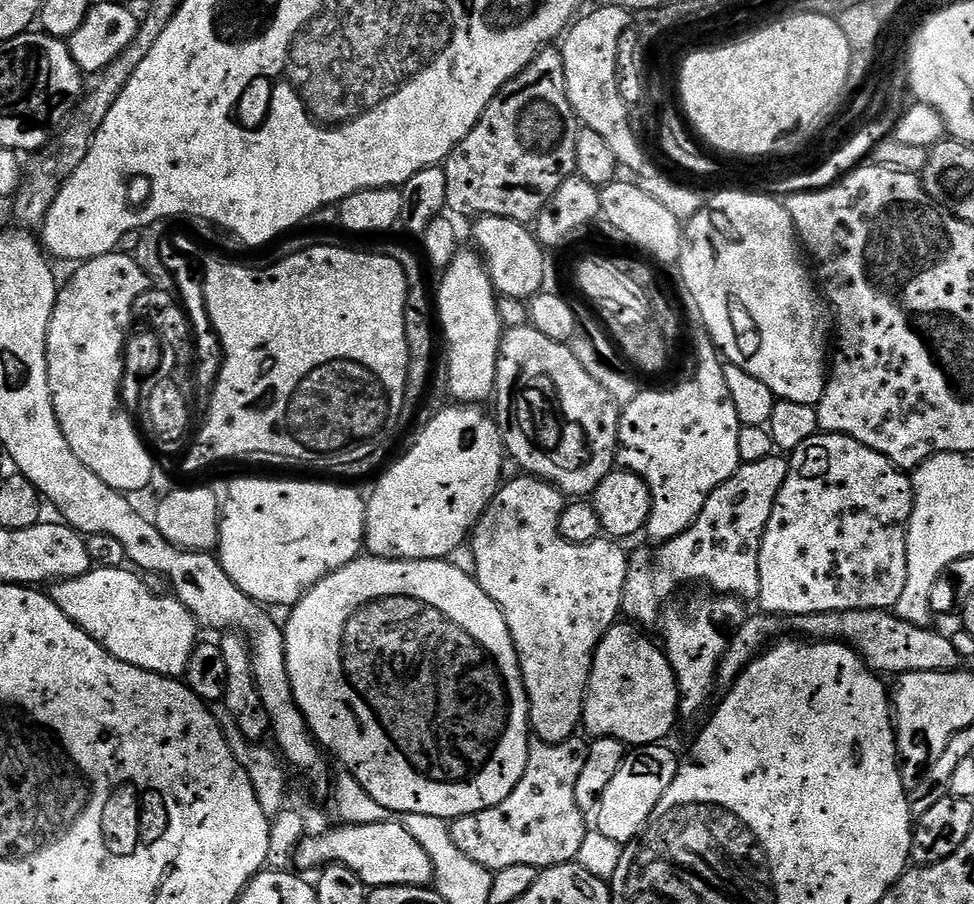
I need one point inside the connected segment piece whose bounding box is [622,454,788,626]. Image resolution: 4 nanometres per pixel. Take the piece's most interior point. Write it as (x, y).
(721, 547)

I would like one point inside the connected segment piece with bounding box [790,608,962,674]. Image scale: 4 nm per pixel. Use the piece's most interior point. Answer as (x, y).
(886, 643)

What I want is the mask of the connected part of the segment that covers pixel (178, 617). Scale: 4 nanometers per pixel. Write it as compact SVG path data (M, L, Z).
M93 567L80 577L53 583L50 595L66 618L90 634L114 658L154 674L183 677L198 643L194 614L175 595L154 594L135 571L128 571L132 570Z

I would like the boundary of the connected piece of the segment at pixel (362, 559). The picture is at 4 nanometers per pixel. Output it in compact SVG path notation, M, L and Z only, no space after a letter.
M364 554L350 561L346 566L342 566L336 572L331 572L326 578L319 580L316 585L305 592L304 597L295 604L291 611L287 613L287 616L288 624L285 623L283 625L283 630L288 677L290 678L290 686L294 690L294 698L306 718L308 728L312 731L312 735L315 736L316 743L320 745L321 749L327 750L329 753L332 751L348 767L345 768L347 775L354 777L362 786L362 790L366 795L374 798L374 802L378 802L378 806L386 806L386 810L390 810L393 814L398 812L405 812L406 814L430 814L434 818L442 818L443 820L451 822L457 820L459 816L474 814L478 810L486 810L487 808L498 806L498 802L505 800L510 794L510 790L514 790L514 786L518 786L518 778L522 778L522 774L526 770L526 758L528 757L530 747L528 692L524 688L524 679L520 673L520 659L516 653L516 647L512 641L510 630L506 626L506 618L502 614L500 607L482 590L482 586L476 581L475 576L462 574L462 570L458 570L458 566L448 563L447 559L384 560L380 556Z

